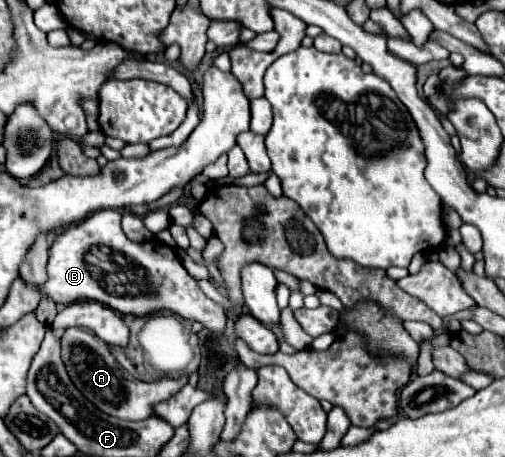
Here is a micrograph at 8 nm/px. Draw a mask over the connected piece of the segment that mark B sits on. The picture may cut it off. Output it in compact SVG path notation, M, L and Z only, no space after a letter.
M101 209L83 221L63 229L49 249L49 281L45 293L55 303L73 303L77 299L95 299L123 315L153 315L167 309L181 319L199 321L211 331L225 329L225 311L211 301L185 271L177 253L165 243L153 239L133 243L123 235L121 211Z

